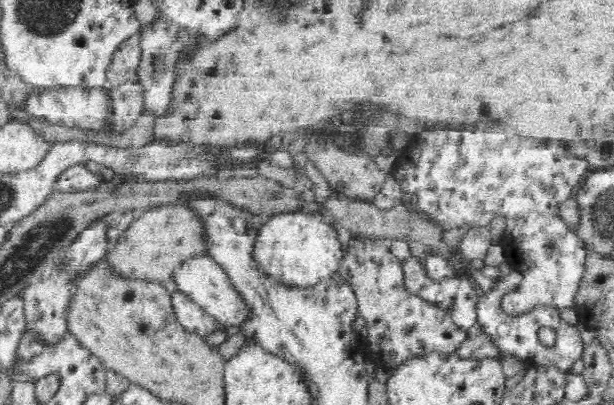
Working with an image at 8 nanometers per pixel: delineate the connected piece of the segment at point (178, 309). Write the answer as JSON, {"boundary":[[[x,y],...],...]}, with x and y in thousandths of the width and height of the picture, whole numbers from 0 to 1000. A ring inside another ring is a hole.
{"boundary":[[[295,719],[277,726],[277,751],[285,773],[285,790],[301,810],[301,817],[332,832],[347,815],[353,815],[357,798],[352,788],[336,775],[334,765]]]}

